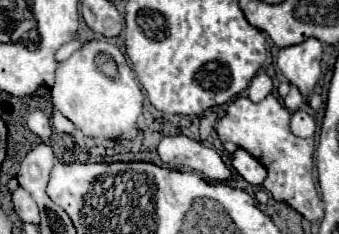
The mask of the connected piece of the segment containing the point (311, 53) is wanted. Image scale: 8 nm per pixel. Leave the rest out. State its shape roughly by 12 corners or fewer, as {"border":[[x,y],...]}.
{"border":[[321,42],[279,50],[277,66],[301,94],[321,76]]}

